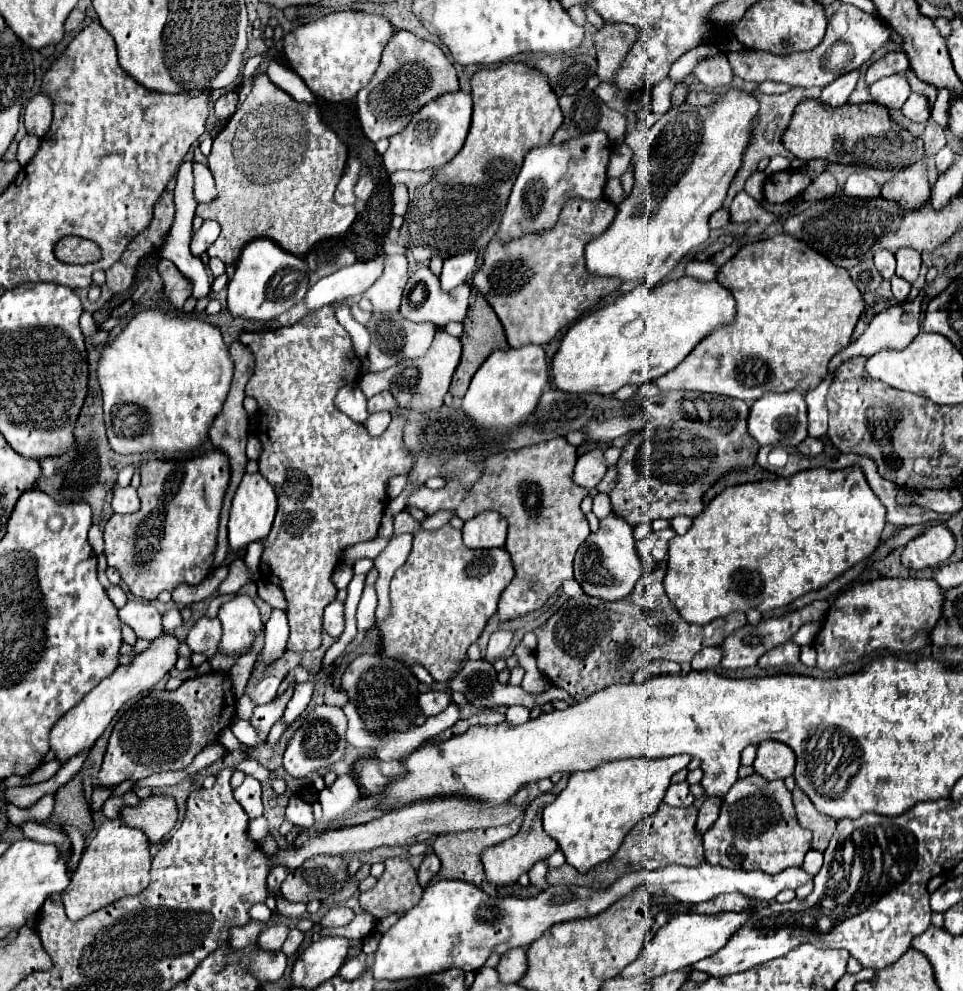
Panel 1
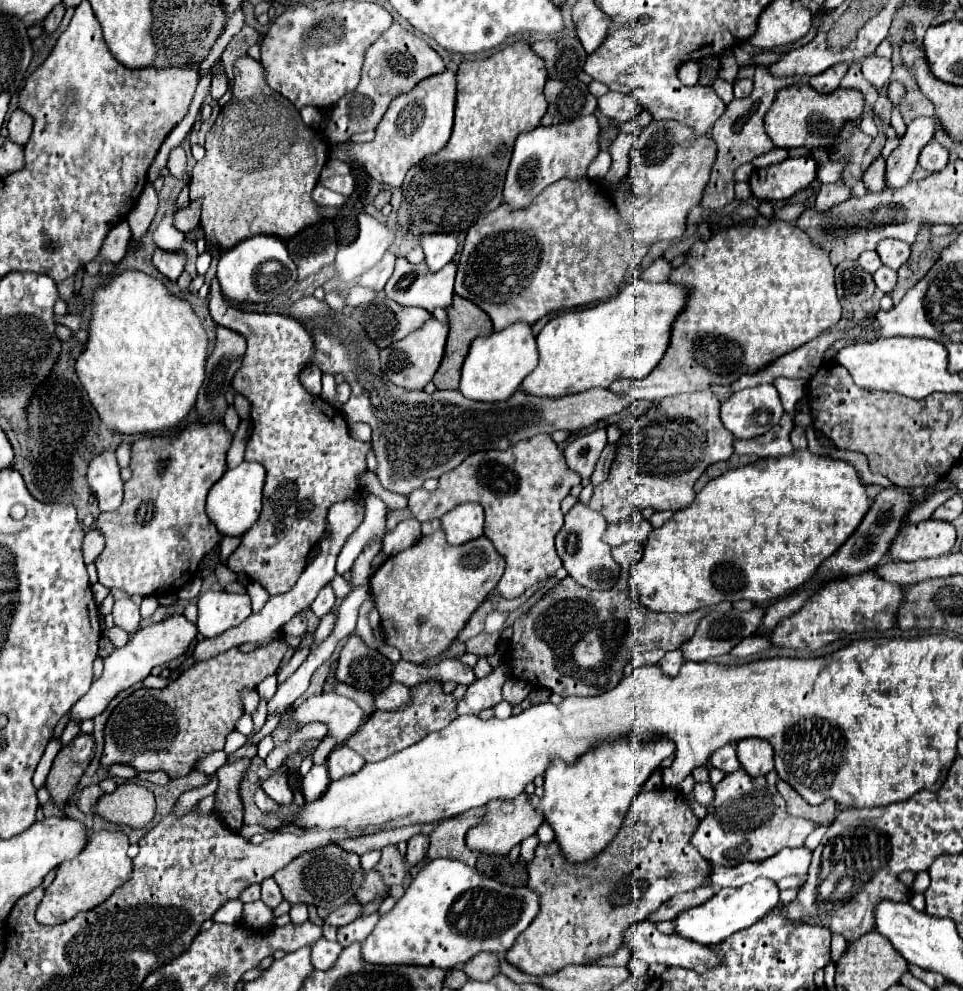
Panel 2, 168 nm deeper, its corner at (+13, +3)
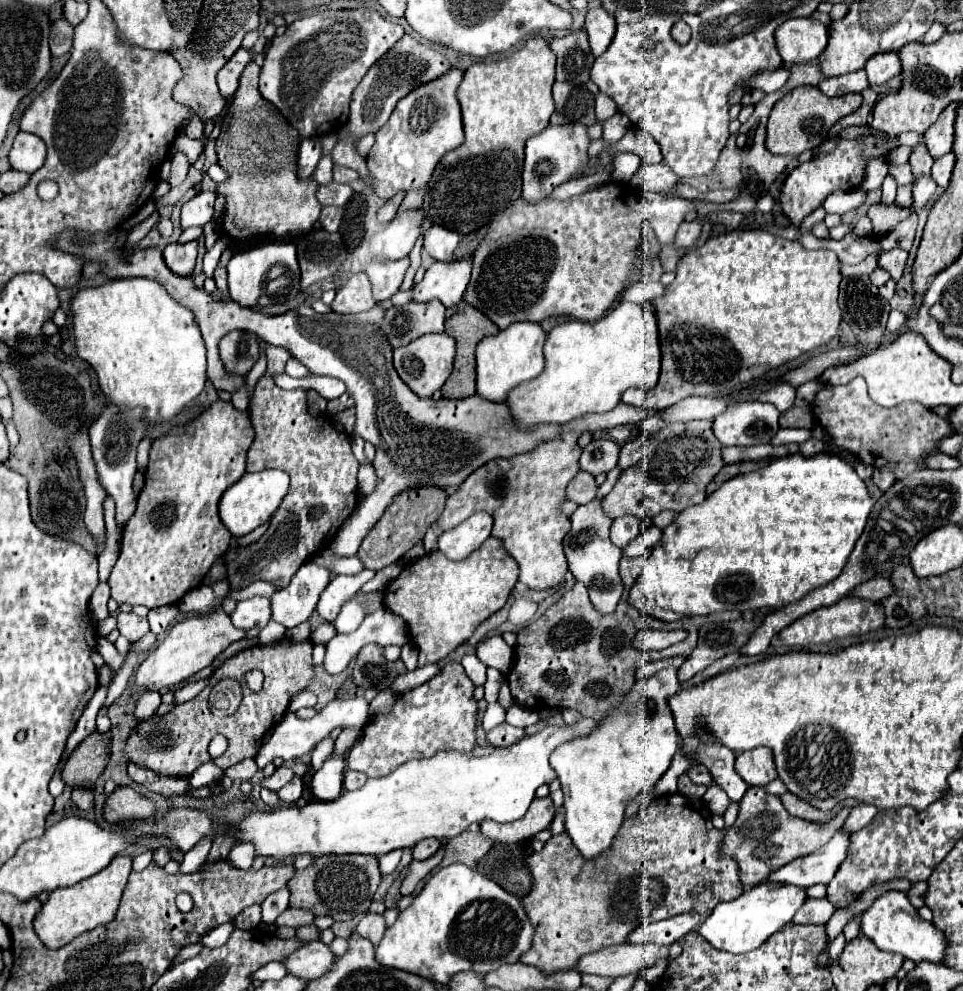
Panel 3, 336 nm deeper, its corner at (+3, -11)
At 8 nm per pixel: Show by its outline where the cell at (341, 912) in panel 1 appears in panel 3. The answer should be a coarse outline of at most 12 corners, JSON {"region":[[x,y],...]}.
{"region":[[367,912],[355,932],[373,946],[385,934],[383,916]]}

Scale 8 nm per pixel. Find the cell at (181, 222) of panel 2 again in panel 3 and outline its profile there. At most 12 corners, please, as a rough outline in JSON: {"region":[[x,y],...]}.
{"region":[[199,192],[181,208],[181,228],[213,218],[215,192]]}

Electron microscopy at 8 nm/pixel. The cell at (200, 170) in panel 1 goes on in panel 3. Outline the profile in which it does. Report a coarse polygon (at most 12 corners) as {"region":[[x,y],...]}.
{"region":[[185,154],[171,160],[171,186],[179,186],[187,178],[189,160]]}

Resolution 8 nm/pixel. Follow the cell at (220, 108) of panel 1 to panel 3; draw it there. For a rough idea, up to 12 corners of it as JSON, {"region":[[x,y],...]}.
{"region":[[239,48],[217,74],[219,90],[231,100],[239,76],[249,64],[249,50]]}

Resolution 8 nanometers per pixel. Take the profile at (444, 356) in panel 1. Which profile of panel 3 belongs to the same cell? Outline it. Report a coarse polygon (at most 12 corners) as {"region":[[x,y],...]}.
{"region":[[425,334],[393,350],[397,374],[431,398],[453,370],[455,340]]}

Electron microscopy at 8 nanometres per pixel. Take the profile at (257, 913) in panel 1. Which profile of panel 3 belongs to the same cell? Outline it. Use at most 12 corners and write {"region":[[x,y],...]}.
{"region":[[233,922],[221,924],[201,938],[203,946],[221,946],[235,930]]}

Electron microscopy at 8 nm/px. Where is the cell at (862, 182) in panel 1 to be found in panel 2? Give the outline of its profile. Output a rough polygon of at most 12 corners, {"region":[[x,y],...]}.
{"region":[[843,182],[821,184],[815,208],[821,212],[847,200]]}

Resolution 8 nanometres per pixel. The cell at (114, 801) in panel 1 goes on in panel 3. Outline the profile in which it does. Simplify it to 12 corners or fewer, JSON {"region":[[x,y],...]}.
{"region":[[75,788],[71,800],[83,812],[93,810],[93,792]]}

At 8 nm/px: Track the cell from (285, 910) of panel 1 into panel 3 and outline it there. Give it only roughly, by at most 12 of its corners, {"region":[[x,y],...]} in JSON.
{"region":[[289,890],[269,894],[263,900],[263,922],[275,918],[289,908]]}

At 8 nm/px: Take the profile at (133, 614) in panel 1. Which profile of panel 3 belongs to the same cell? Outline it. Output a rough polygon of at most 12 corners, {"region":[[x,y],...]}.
{"region":[[119,612],[117,630],[129,642],[149,632],[147,618]]}

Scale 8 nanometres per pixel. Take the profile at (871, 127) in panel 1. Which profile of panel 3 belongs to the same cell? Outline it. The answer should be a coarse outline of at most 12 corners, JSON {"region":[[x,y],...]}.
{"region":[[801,86],[769,116],[767,148],[801,156],[859,110],[861,94]]}

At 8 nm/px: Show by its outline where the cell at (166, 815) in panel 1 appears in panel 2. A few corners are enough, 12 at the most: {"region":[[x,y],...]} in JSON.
{"region":[[121,784],[99,798],[97,814],[143,828],[155,816],[145,786]]}

